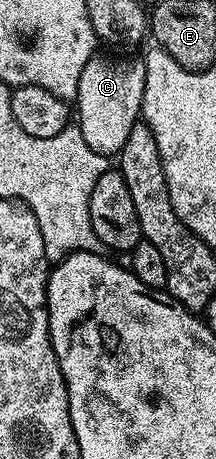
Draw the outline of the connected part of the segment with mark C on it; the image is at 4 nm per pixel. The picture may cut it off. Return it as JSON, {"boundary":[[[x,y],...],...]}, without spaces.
{"boundary":[[[94,55],[86,63],[85,69],[79,75],[79,83],[76,86],[74,107],[78,109],[77,126],[80,128],[83,140],[99,155],[112,157],[118,155],[122,146],[126,143],[133,126],[139,122],[142,115],[142,101],[145,97],[147,62],[134,57],[100,57]]]}

